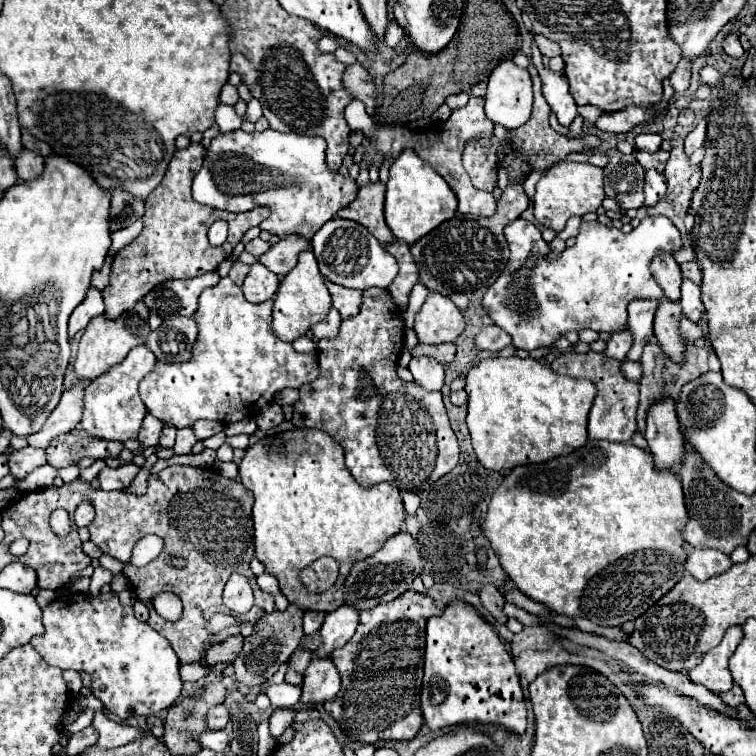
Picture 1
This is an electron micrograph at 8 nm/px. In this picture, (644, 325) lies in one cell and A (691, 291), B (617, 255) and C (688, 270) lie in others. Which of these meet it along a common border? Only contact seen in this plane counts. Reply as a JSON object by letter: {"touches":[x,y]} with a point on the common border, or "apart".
{"A":"apart","B":{"touches":[636,298]},"C":"apart"}

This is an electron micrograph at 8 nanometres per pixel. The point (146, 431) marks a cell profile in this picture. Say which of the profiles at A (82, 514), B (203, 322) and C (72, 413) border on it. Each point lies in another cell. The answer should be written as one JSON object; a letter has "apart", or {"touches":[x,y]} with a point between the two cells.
{"A":"apart","B":{"touches":[155,416]},"C":"apart"}

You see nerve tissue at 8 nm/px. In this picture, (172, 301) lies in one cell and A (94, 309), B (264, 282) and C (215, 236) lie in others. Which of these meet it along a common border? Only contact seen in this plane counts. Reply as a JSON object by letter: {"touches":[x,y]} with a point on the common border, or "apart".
{"A":"apart","B":"apart","C":"apart"}

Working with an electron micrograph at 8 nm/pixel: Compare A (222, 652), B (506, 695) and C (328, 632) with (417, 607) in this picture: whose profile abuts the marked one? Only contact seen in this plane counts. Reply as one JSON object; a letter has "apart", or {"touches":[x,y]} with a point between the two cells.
{"A":"apart","B":{"touches":[423,664]},"C":{"touches":[350,638]}}

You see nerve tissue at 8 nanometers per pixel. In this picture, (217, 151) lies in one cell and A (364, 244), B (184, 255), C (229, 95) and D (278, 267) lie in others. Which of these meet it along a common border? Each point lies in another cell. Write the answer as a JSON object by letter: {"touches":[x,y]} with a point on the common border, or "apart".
{"A":{"touches":[320,228]},"B":{"touches":[220,208]},"C":"apart","D":{"touches":[297,236]}}

